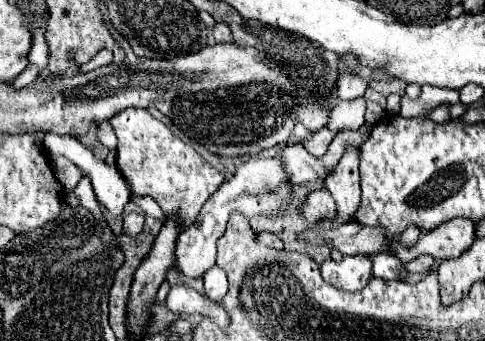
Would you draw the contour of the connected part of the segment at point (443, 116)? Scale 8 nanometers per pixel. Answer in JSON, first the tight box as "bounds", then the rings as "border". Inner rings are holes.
{"bounds":[423,104,451,123],"border":[[[442,104],[423,117],[433,120],[435,123],[444,123],[451,119],[447,104]]]}

